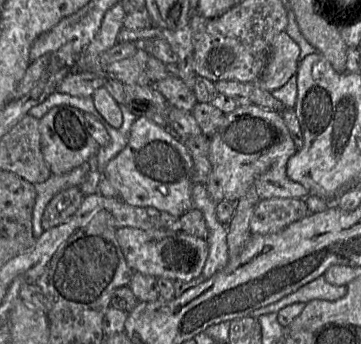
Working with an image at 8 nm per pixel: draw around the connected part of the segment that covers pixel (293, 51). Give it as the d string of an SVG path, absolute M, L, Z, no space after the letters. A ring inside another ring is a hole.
M285 31L275 37L270 59L260 76L269 92L284 86L297 73L299 55L299 45Z

